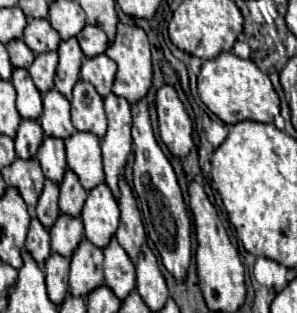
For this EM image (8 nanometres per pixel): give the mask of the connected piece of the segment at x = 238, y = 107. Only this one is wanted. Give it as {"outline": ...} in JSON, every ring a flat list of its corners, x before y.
{"outline":[[221,53,215,59,203,61,197,91,201,101,227,125,235,125,239,121,259,121,259,123,271,123,275,115,279,115,279,95,275,93,269,77,251,61,241,59,233,53]]}

